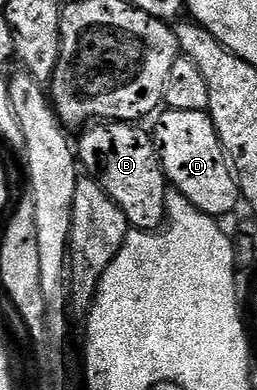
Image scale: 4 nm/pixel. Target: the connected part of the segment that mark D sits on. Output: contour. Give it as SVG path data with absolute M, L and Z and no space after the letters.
M171 108L165 112L157 114L158 126L152 129L152 136L158 146L158 157L162 160L167 182L202 213L223 219L237 207L238 201L240 205L240 190L213 119L209 112L176 111Z

